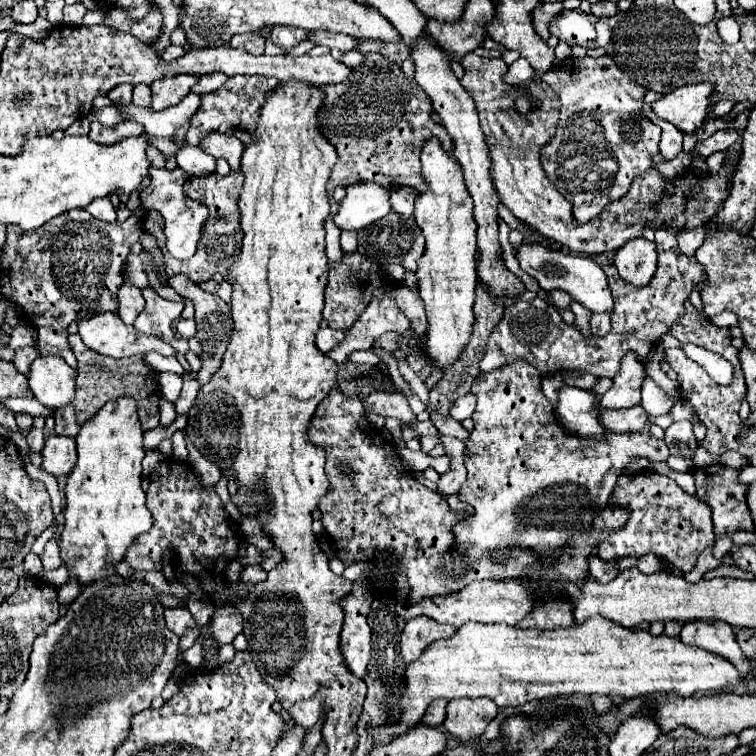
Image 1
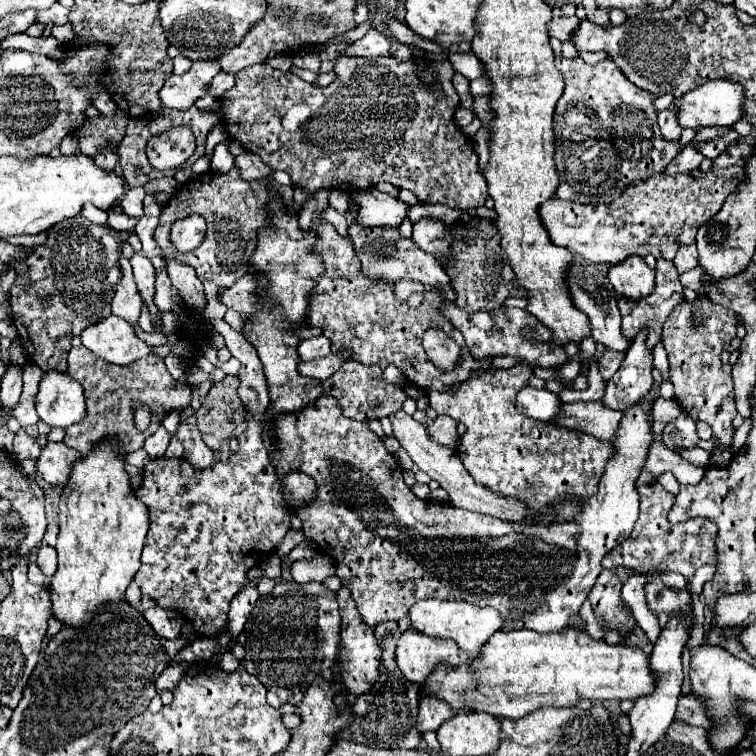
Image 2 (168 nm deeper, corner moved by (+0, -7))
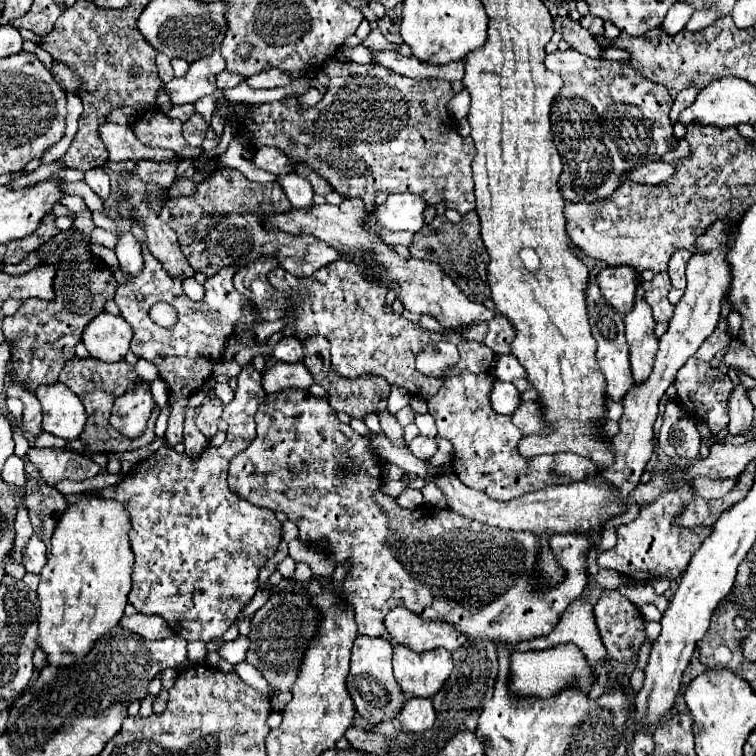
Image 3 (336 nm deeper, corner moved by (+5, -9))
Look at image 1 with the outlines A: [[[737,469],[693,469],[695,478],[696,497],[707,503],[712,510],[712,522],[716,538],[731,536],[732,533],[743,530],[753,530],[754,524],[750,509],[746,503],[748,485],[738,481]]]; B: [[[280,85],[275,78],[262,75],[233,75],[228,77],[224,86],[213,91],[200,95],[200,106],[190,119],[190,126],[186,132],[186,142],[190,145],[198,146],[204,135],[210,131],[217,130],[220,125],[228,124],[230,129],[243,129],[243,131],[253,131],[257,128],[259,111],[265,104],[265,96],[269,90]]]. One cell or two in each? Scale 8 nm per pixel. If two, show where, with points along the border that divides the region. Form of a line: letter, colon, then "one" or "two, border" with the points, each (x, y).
A: one
B: one

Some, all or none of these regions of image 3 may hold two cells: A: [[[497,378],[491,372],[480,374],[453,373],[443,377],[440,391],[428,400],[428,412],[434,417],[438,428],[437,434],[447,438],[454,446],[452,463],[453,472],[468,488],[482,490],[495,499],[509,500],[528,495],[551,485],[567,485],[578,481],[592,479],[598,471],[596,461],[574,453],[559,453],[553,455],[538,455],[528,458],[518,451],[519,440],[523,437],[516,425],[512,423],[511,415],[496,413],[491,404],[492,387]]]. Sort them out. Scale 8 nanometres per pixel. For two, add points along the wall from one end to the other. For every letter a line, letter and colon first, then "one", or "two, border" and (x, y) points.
A: one

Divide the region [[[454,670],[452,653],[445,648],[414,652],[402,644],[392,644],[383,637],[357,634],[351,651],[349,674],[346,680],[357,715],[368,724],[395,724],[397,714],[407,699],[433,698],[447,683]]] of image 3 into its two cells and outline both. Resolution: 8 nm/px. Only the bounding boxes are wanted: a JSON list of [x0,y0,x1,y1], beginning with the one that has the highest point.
[[346,634,407,724],[393,644,454,699]]

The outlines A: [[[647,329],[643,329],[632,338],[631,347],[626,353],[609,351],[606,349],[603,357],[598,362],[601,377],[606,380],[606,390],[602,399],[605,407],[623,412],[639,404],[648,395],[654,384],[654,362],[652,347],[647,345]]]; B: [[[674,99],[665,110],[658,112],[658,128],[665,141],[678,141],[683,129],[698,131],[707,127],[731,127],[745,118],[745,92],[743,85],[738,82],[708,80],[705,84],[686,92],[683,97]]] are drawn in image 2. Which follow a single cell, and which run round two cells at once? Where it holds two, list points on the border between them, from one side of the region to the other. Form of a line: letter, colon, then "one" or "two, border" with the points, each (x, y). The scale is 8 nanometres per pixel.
A: two, border (625, 353), (620, 365), (607, 381)
B: two, border (682, 97), (681, 104), (677, 109), (677, 121), (684, 128)

